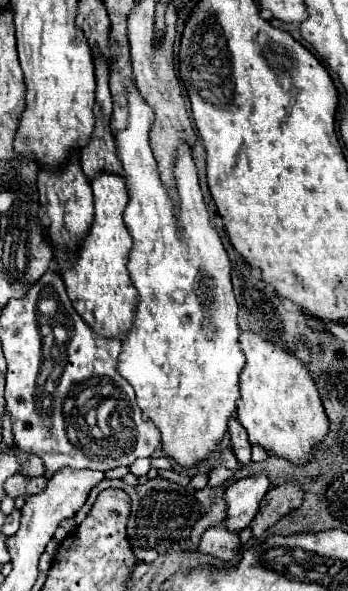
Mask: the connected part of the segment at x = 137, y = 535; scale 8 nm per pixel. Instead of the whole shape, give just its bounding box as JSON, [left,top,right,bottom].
[95,477,201,563]

